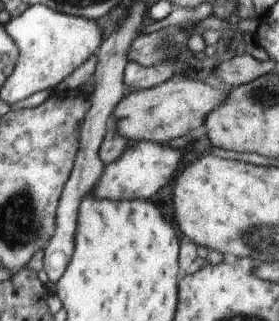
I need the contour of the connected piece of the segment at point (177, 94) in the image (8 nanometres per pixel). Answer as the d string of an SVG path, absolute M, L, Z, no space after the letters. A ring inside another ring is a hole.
M174 76L158 87L126 94L116 105L110 120L124 139L177 144L186 140L190 131L200 127L206 121L206 115L228 100L229 95L229 91L216 89L201 77Z

